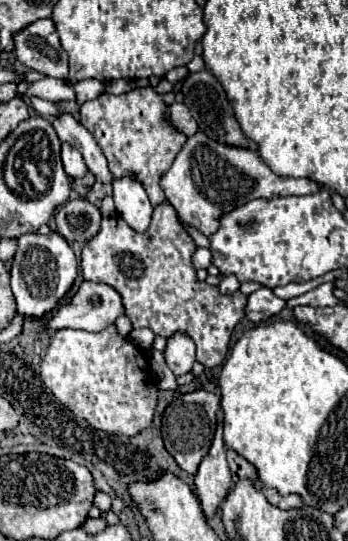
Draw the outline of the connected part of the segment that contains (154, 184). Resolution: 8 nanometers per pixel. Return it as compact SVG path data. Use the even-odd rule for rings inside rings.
M152 86L134 88L120 96L104 92L96 100L90 100L80 108L80 124L94 136L96 144L102 148L112 176L118 178L126 176L126 172L134 172L134 176L138 176L138 180L146 188L146 194L154 208L166 200L160 178L170 170L174 156L186 142L186 134L178 132L168 122L166 108L168 106L164 104L162 96L154 92Z

